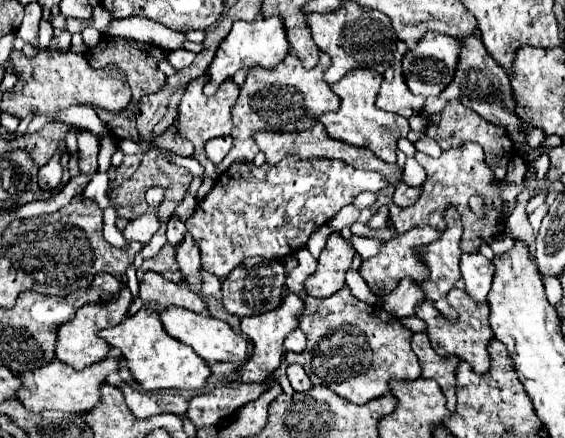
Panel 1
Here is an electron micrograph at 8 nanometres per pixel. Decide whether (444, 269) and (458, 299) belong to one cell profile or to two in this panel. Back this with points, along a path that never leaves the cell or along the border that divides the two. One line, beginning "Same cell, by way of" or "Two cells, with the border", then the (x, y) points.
Two cells, with the border (426, 301), (431, 302), (449, 322), (455, 323), (458, 320), (458, 312), (448, 301), (448, 293), (455, 287)

